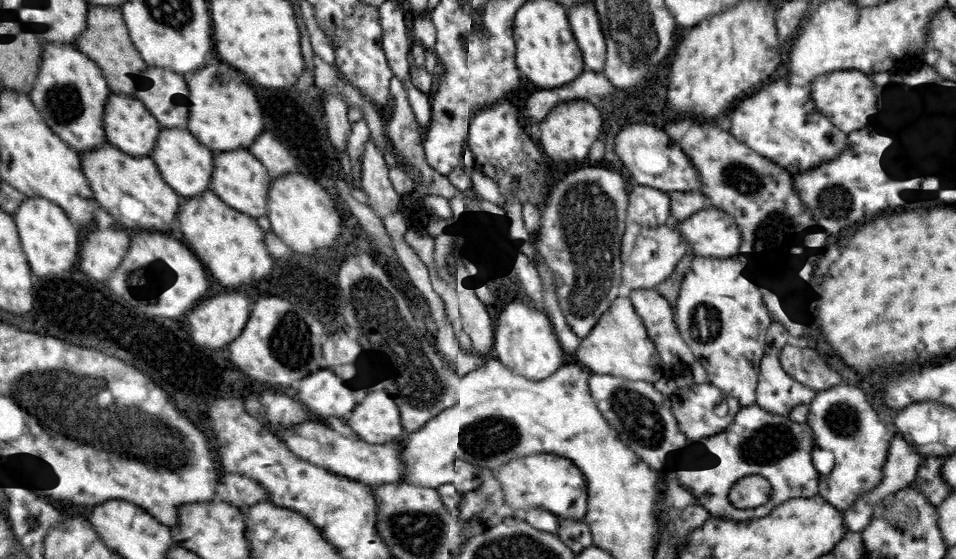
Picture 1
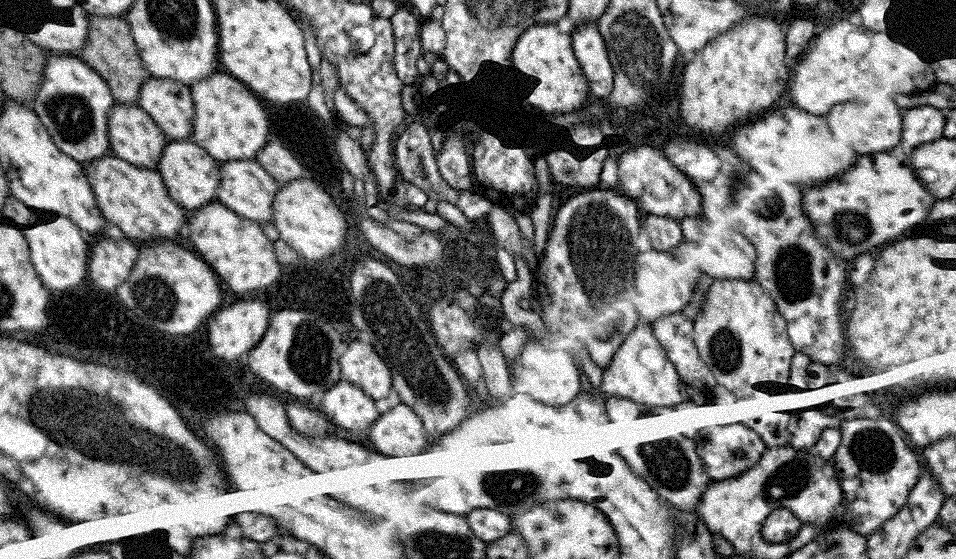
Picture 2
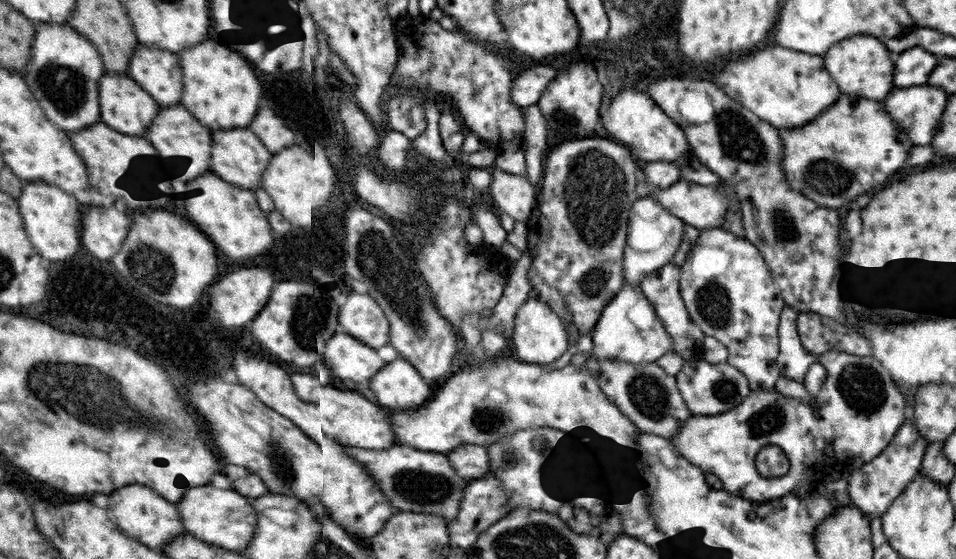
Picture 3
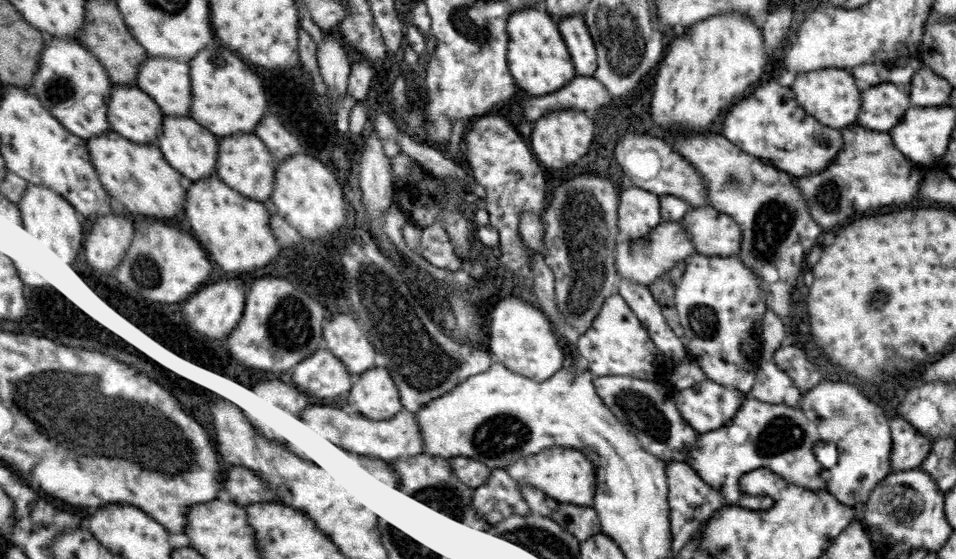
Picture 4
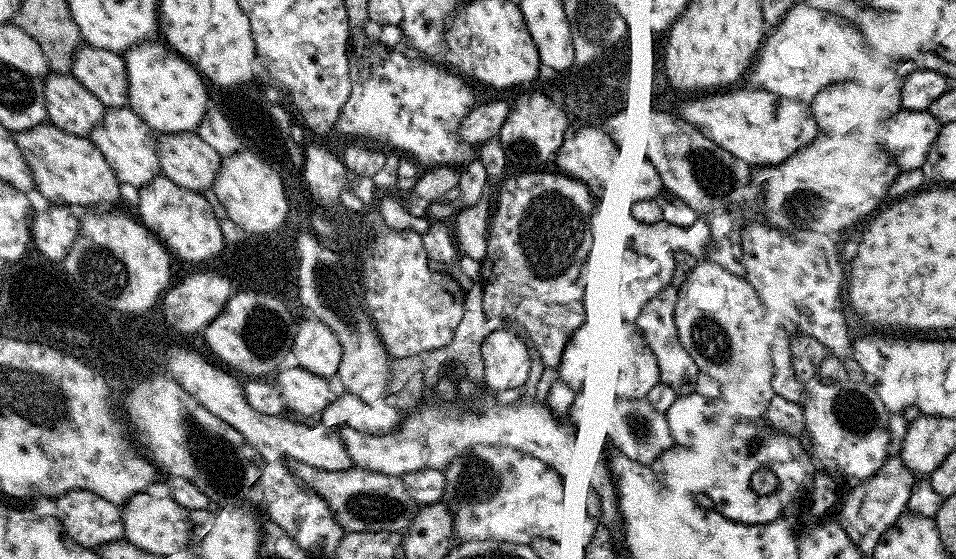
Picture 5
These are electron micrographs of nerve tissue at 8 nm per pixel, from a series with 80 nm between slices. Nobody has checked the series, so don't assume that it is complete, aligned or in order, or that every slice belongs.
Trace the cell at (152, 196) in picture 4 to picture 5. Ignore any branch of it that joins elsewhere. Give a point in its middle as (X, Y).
(67, 169)

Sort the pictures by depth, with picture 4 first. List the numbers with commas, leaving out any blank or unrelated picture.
4, 1, 2, 3, 5

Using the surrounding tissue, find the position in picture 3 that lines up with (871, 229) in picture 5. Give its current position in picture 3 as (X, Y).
(875, 206)

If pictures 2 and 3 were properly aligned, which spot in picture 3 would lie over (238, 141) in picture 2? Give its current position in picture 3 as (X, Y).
(235, 114)

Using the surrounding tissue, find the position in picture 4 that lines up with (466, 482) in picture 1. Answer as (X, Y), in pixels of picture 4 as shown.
(470, 479)

